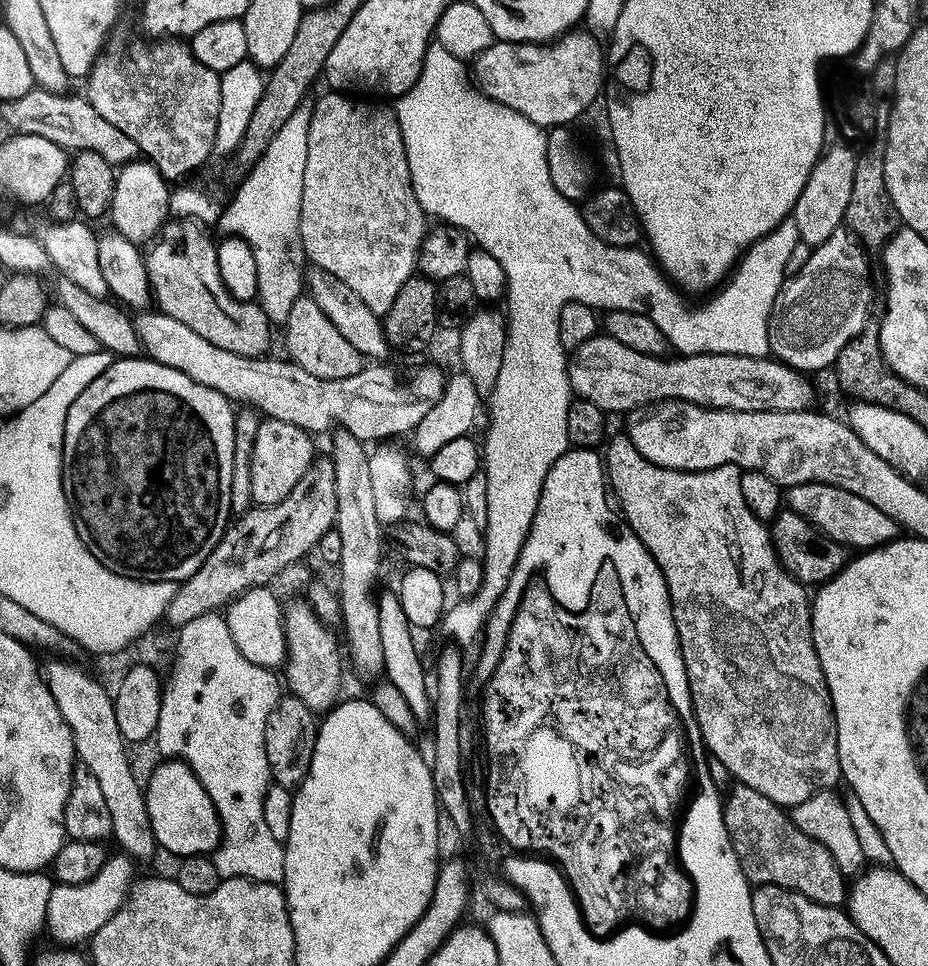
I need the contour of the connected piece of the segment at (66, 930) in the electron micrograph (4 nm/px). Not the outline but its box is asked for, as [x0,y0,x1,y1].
[44,854,134,946]

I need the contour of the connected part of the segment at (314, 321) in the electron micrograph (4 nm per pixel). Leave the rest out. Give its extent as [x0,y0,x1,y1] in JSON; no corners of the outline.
[288,294,366,380]

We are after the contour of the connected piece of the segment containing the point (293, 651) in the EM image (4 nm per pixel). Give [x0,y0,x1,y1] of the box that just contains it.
[282,599,344,714]

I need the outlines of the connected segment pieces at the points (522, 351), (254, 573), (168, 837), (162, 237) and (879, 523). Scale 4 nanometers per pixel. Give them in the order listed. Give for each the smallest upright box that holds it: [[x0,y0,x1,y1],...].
[[394,42,802,645],[166,459,338,630],[144,758,222,858],[146,218,273,357],[786,483,902,550]]

